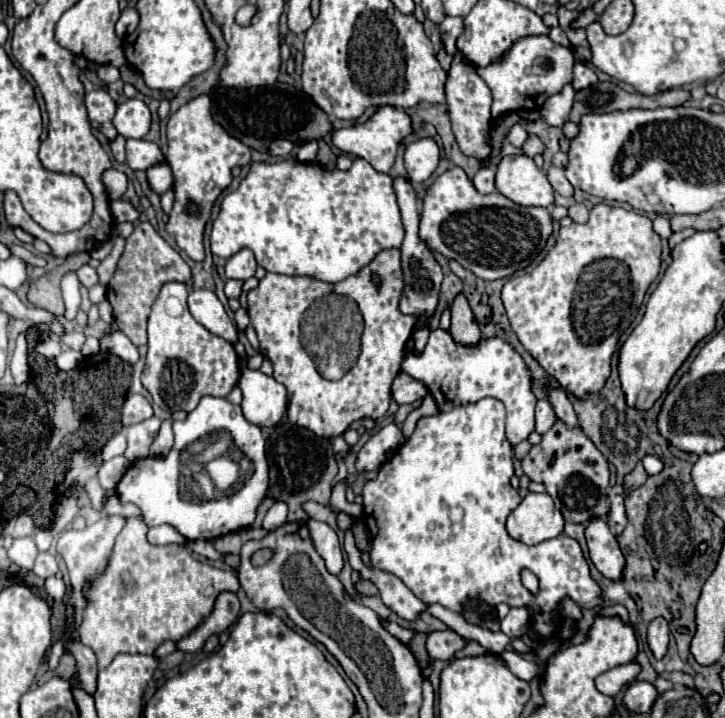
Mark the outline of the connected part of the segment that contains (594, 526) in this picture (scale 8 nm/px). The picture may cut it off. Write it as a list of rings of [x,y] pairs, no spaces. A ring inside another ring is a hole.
[[[590,519],[586,525],[586,541],[590,549],[590,559],[596,569],[608,579],[620,579],[624,569],[624,555],[616,543],[614,533],[602,519]]]

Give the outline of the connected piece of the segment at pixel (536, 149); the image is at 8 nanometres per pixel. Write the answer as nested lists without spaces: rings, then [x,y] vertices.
[[[529,135],[528,141],[524,143],[524,147],[522,147],[522,151],[528,155],[528,157],[534,157],[534,155],[538,155],[538,153],[544,153],[544,143],[540,141],[539,137],[536,135]]]

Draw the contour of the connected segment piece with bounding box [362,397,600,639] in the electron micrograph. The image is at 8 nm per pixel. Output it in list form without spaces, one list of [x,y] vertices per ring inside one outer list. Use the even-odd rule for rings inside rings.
[[[484,397],[478,403],[420,419],[416,431],[406,439],[398,453],[382,465],[378,477],[364,485],[362,519],[372,535],[370,561],[372,567],[396,575],[424,603],[440,603],[452,611],[460,611],[464,601],[476,597],[488,605],[530,605],[530,627],[542,639],[548,639],[560,623],[560,617],[556,615],[560,599],[570,595],[580,607],[594,607],[600,603],[600,587],[590,577],[588,563],[574,539],[560,535],[548,543],[528,547],[506,533],[508,511],[522,501],[518,491],[510,485],[512,475],[512,447],[504,435],[504,405],[498,399]],[[524,569],[532,569],[532,573],[538,575],[538,597],[532,597],[522,587],[520,573]]]

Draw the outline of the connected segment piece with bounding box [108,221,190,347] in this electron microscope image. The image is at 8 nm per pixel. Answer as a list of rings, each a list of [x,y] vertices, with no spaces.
[[[148,221],[138,223],[134,233],[126,239],[126,249],[118,261],[114,277],[108,283],[108,301],[114,309],[114,327],[124,331],[136,347],[146,343],[146,321],[150,307],[166,281],[190,281],[190,267]]]

